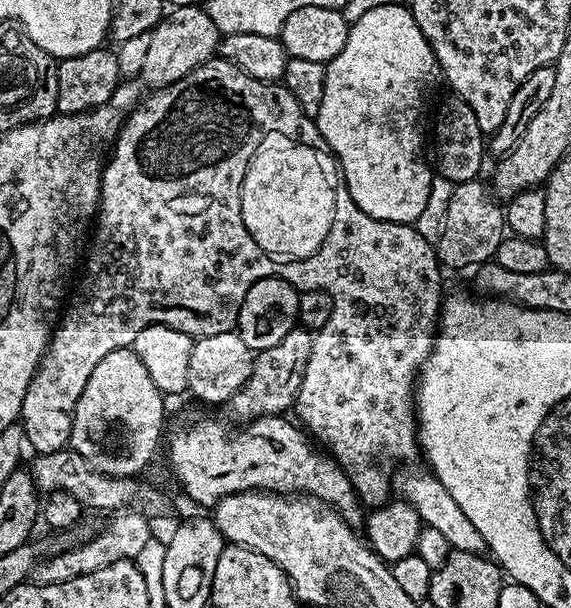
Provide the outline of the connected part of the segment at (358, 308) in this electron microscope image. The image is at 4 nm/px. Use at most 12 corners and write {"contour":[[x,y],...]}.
{"contour":[[335,194],[284,269],[332,298],[294,402],[368,509],[422,451],[442,268]]}

